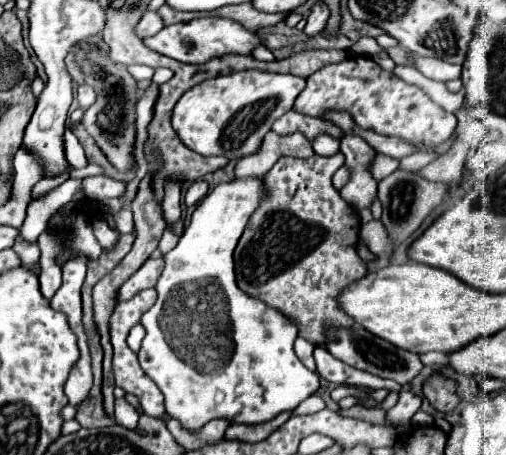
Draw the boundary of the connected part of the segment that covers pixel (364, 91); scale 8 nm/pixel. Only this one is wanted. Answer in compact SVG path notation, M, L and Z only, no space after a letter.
M351 56L311 74L305 90L295 100L293 110L319 120L321 110L349 112L355 124L363 130L373 130L383 136L397 136L411 142L429 142L433 146L445 142L457 126L455 114L449 114L433 104L419 86L407 84L391 72L381 70L371 58L365 56Z

